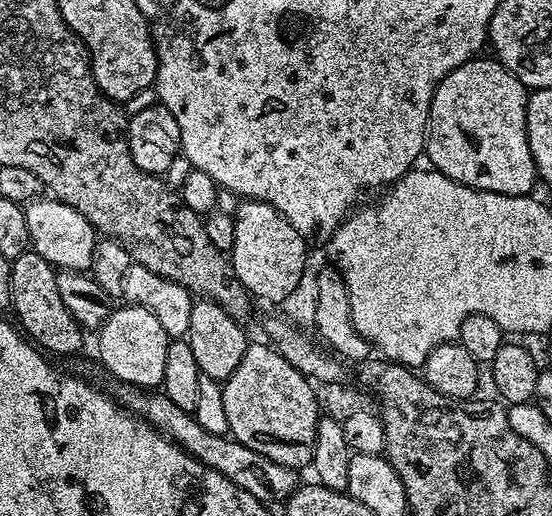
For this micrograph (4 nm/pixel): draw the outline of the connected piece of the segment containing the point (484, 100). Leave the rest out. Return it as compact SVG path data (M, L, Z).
M471 58L467 64L460 66L456 70L452 70L452 74L448 74L439 82L437 88L434 89L434 97L432 98L432 106L430 107L430 123L426 133L426 146L424 149L425 159L430 159L433 171L444 174L455 184L463 184L464 186L472 186L479 188L485 192L495 192L496 194L508 194L509 196L528 196L535 190L536 173L532 152L529 149L528 134L526 133L526 99L528 90L515 78L503 64L498 63L497 59L478 60L482 58Z

